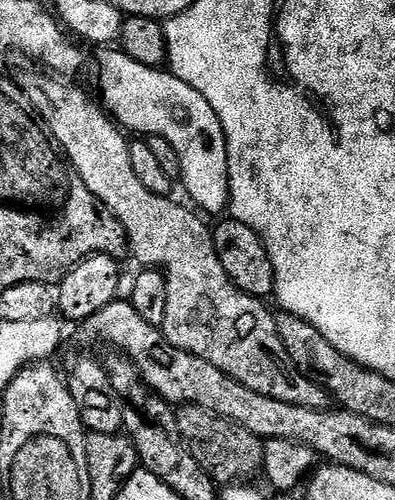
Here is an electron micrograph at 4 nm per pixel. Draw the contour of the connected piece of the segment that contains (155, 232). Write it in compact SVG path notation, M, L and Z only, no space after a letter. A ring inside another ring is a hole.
M42 73L43 75L23 75L18 76L17 82L23 88L24 93L29 97L32 107L35 108L35 114L43 120L48 131L51 132L56 144L61 148L66 160L75 168L76 173L81 177L81 181L85 181L85 185L89 189L89 193L93 193L100 201L109 209L109 213L113 213L113 217L117 217L117 221L121 223L125 233L127 234L127 251L137 262L143 263L147 269L161 269L167 277L167 296L165 297L165 321L161 328L163 336L173 345L177 345L177 349L185 349L189 353L193 353L197 357L201 357L205 361L209 361L209 365L217 365L217 369L221 369L221 373L225 373L229 377L233 377L233 381L241 381L241 385L245 385L249 389L253 389L253 393L261 393L265 397L273 397L277 401L285 401L289 405L301 405L309 409L324 410L328 406L329 396L310 375L302 375L295 368L293 361L289 357L289 353L285 349L285 345L281 341L281 337L277 333L277 325L275 324L275 315L267 312L267 303L261 299L254 299L252 295L247 295L237 285L233 285L233 281L229 277L229 273L225 273L225 268L221 266L221 257L217 257L217 249L215 248L215 237L210 226L206 227L202 223L204 220L190 206L182 207L179 203L174 203L174 198L158 195L157 193L149 193L149 189L145 189L145 185L141 185L141 180L137 177L137 173L133 173L133 165L129 165L129 149L131 148L128 136L117 126L114 119L102 106L96 105L89 101L88 97L79 89L70 87L67 83L62 83L62 78L56 77L51 73Z

